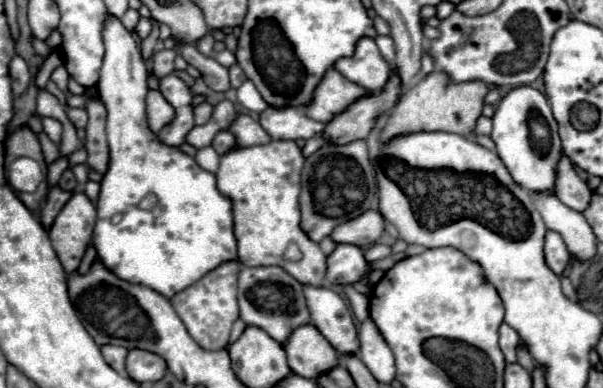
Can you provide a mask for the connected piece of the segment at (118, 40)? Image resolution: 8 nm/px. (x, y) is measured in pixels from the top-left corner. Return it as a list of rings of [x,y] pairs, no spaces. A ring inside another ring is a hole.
[[[107,18],[103,42],[105,58],[97,92],[107,108],[109,168],[101,180],[101,192],[97,200],[97,222],[91,244],[97,248],[97,262],[111,270],[117,278],[131,284],[143,284],[163,294],[165,298],[173,298],[177,292],[197,282],[201,276],[205,276],[219,264],[237,260],[231,200],[221,196],[221,192],[215,188],[215,174],[203,170],[191,156],[187,156],[179,148],[169,148],[167,144],[161,144],[161,140],[157,140],[157,134],[151,132],[145,124],[145,92],[149,92],[147,68],[141,60],[141,52],[133,34],[125,30],[119,18]],[[147,194],[155,194],[159,200],[153,210],[139,208],[139,202]]]

